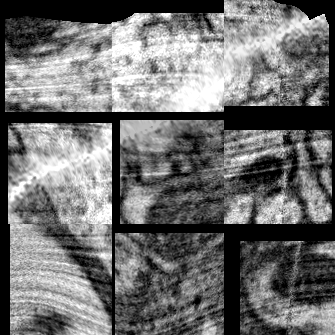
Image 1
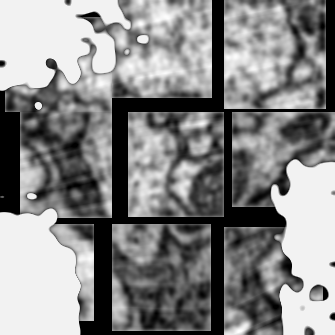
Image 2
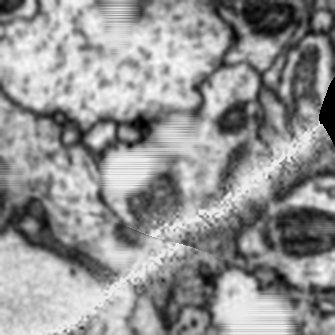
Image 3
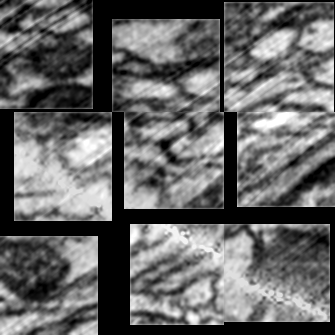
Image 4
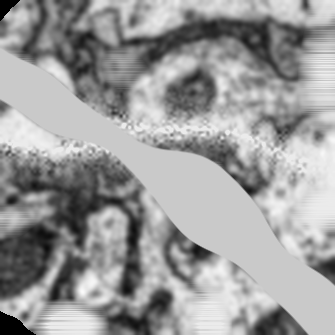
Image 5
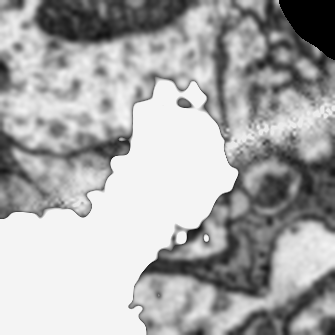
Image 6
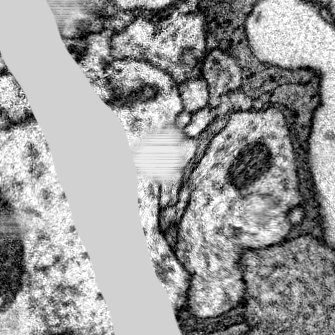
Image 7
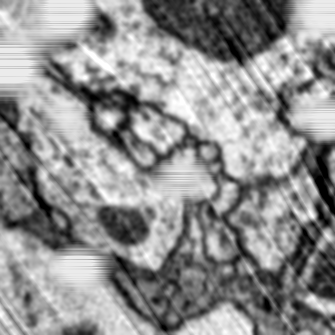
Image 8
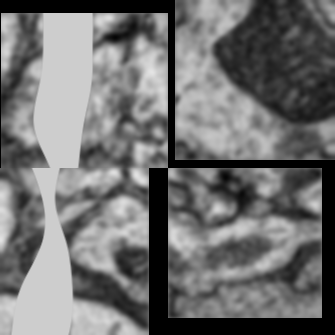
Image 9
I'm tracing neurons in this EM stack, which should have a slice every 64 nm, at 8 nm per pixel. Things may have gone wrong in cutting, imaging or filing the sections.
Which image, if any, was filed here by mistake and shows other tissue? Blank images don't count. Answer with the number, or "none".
4

